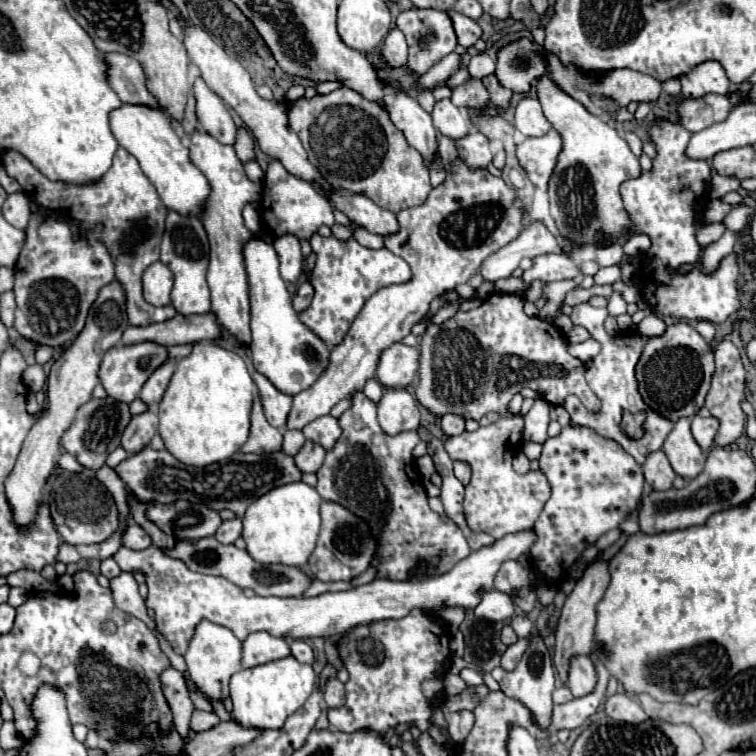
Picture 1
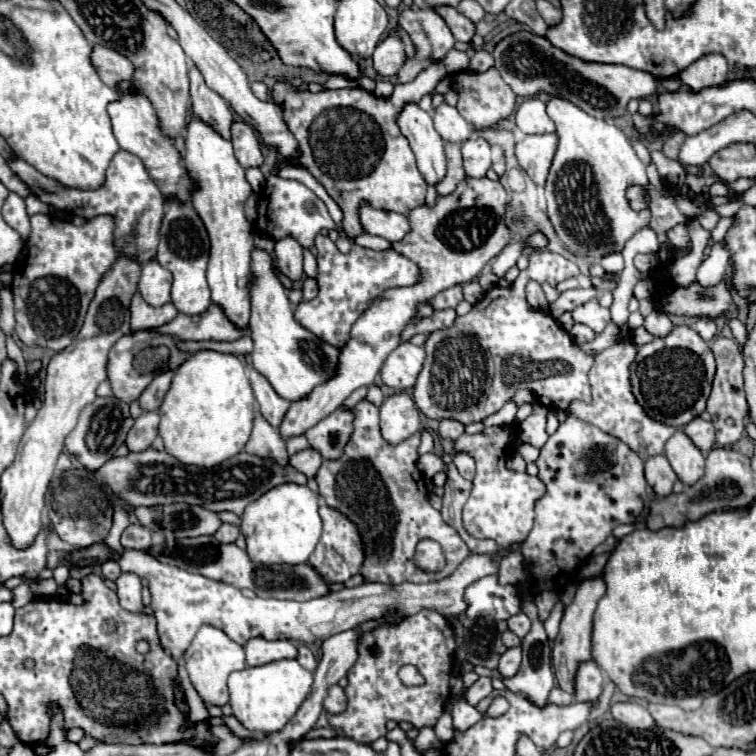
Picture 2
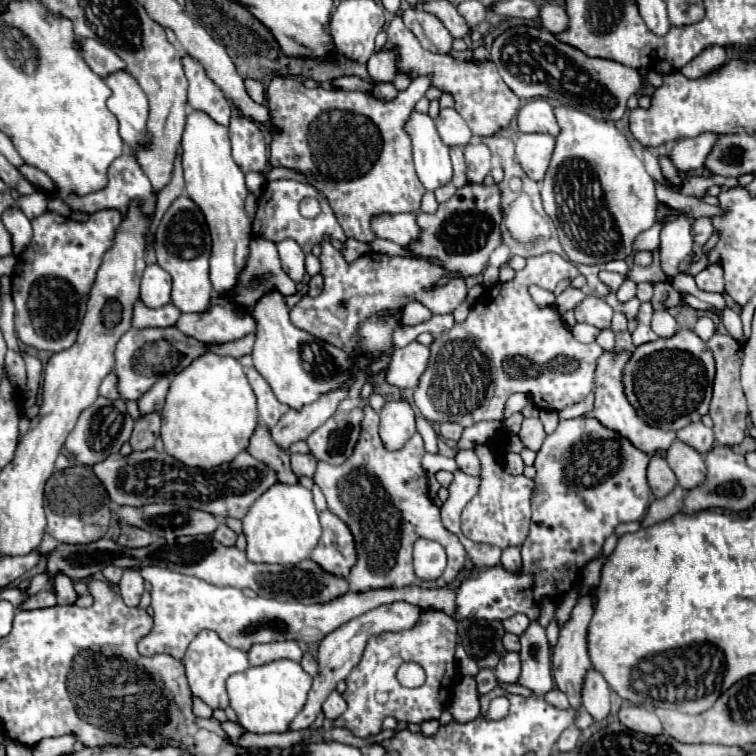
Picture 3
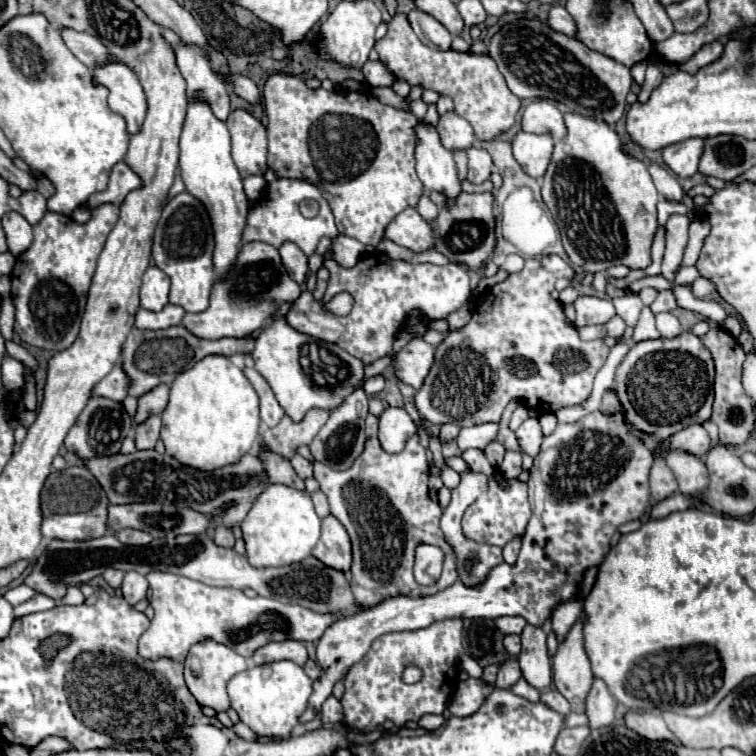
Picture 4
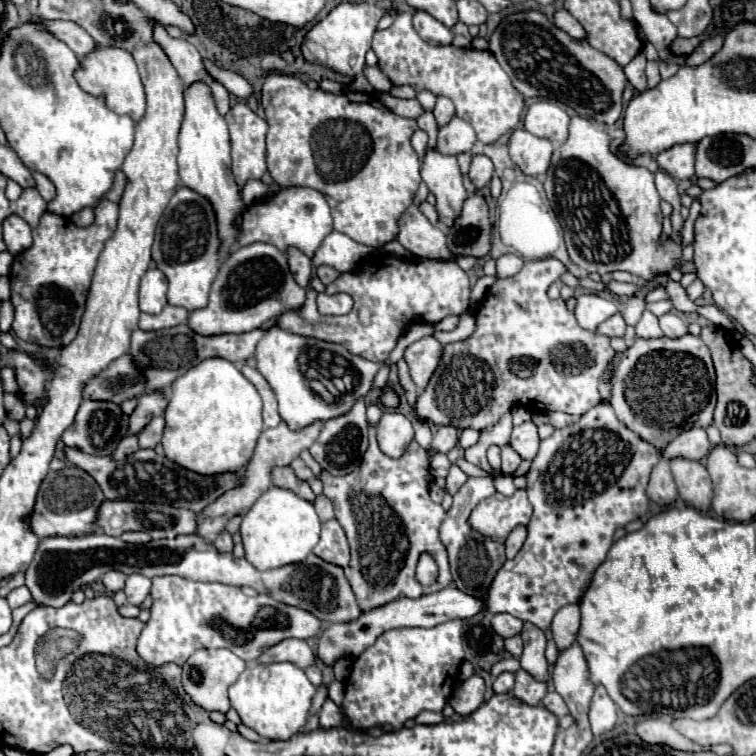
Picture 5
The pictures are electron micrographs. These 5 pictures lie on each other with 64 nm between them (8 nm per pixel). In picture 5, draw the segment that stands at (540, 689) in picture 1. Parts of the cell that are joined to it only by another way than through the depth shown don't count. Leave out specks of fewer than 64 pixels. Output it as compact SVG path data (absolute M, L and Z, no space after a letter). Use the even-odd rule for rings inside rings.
M524 622L520 636L524 640L524 654L520 658L522 668L530 672L536 680L548 680L548 662L544 656L544 648L546 648L544 632L534 624Z

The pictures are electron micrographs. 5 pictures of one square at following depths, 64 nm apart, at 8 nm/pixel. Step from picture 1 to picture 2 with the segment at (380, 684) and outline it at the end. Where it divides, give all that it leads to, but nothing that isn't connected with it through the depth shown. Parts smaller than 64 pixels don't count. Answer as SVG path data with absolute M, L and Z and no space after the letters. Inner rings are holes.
M422 610L410 616L408 620L404 620L404 624L396 624L396 628L376 628L376 632L368 632L368 636L360 640L360 656L348 672L348 686L344 690L348 696L348 708L336 716L328 716L328 722L332 728L344 730L348 738L362 744L370 744L376 738L384 736L388 720L396 720L396 722L404 720L414 724L416 728L436 726L440 714L444 712L444 704L450 698L448 682L450 682L452 670L454 670L454 630L442 614L432 610ZM404 664L414 664L422 672L422 676L426 678L424 686L408 688L400 682L398 670Z

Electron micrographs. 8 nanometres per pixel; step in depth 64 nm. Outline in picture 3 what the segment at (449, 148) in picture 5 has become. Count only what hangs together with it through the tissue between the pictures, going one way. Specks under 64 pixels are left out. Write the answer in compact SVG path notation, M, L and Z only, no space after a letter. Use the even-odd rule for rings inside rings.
M454 108L440 110L440 116L436 118L436 128L446 146L466 146L472 140L472 130Z

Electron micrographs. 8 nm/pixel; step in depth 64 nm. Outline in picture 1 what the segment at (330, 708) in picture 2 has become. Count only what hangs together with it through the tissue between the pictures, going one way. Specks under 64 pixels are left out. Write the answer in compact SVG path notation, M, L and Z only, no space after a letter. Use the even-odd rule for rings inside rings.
M332 678L332 680L326 682L324 700L326 700L326 706L328 708L340 708L340 706L344 706L344 702L346 702L344 684L338 678Z

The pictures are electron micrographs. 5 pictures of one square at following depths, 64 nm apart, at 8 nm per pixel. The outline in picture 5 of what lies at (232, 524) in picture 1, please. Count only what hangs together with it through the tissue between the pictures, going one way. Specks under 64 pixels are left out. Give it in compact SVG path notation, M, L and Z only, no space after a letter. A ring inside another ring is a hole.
M222 532L222 534L218 536L218 540L214 542L214 548L216 548L218 552L222 552L222 554L232 552L232 546L234 546L234 542L232 542L232 536L230 536L228 532Z

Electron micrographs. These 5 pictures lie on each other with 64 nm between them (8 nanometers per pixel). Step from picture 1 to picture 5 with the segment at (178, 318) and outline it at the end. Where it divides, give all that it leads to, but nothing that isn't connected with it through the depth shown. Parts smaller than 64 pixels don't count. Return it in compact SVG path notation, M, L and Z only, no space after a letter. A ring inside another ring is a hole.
M248 244L232 250L224 258L220 272L210 290L206 308L190 312L190 328L202 336L216 334L242 334L260 328L264 322L278 318L284 312L300 310L306 300L306 290L300 288L288 270L288 258L276 246Z

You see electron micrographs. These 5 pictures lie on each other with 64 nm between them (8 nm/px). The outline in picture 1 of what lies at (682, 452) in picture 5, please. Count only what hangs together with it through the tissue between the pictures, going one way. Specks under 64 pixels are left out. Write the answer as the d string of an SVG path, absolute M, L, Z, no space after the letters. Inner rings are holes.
M698 414L690 418L690 430L694 440L702 450L710 450L714 446L714 434L718 428L718 420L714 416L710 418L700 418Z

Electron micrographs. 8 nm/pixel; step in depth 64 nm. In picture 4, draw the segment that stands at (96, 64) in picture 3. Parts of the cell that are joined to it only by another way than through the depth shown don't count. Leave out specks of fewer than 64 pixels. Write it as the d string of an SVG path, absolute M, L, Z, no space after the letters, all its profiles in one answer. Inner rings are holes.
M60 28L60 32L72 54L88 68L94 68L96 64L104 64L110 58L110 52L94 36L86 32L78 32L74 28Z

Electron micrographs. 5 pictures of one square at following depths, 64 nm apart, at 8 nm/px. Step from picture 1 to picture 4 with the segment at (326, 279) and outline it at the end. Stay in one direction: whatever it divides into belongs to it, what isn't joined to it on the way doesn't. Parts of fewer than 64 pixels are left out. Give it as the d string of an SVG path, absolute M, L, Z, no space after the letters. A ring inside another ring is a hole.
M372 256L372 262L362 260L354 268L342 268L332 258L326 258L324 266L330 270L324 300L330 300L338 292L350 292L354 298L352 312L348 316L330 314L322 310L322 302L316 302L312 292L306 290L288 310L286 324L302 334L338 344L348 354L360 358L366 364L376 362L392 352L392 342L400 334L402 322L406 324L410 310L424 312L428 320L442 320L450 312L462 308L472 296L468 272L456 262L450 262L446 266L410 264L392 258L378 262Z

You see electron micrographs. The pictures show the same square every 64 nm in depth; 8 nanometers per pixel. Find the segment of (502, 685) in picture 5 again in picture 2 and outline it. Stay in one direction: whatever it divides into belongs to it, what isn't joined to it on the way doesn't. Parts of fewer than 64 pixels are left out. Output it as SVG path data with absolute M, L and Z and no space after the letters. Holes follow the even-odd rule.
M508 648L502 658L500 658L500 664L498 664L498 672L502 678L512 678L518 668L520 668L520 654L522 650L520 648Z

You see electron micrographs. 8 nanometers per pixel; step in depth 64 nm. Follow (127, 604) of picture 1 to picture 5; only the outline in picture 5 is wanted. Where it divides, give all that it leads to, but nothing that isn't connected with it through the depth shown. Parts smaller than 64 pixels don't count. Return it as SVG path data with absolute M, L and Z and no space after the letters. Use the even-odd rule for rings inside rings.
M132 574L128 576L126 580L126 596L128 596L128 604L134 604L134 606L140 606L144 602L144 598L150 594L150 580L146 576L140 576L140 574Z

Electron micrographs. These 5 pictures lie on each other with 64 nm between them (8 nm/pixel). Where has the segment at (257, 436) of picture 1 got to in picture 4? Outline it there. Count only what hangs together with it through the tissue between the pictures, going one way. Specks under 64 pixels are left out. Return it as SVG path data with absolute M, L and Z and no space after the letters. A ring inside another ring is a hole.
M260 450L258 458L264 462L270 484L284 484L284 486L290 486L290 488L296 488L296 490L306 490L304 480L296 476L290 460L284 460L282 456L276 456L268 450Z

